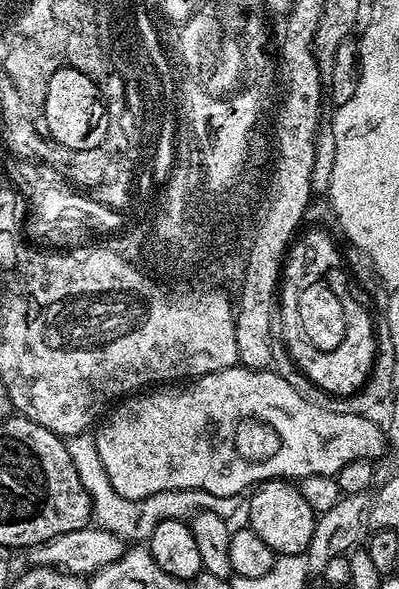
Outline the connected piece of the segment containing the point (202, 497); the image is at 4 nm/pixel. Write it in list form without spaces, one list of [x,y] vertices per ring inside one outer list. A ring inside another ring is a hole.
[[[79,433],[68,438],[67,450],[73,465],[80,475],[81,485],[89,491],[92,503],[92,516],[94,522],[101,528],[109,530],[126,540],[137,539],[136,542],[150,540],[153,531],[160,523],[168,520],[191,520],[198,512],[213,512],[226,519],[233,519],[238,511],[244,508],[245,499],[242,494],[237,496],[217,496],[211,492],[201,492],[194,489],[174,489],[173,491],[158,492],[145,499],[133,501],[118,495],[117,491],[105,472],[104,464],[97,452],[97,445],[92,434]],[[75,440],[83,441],[83,445],[75,445]]]

